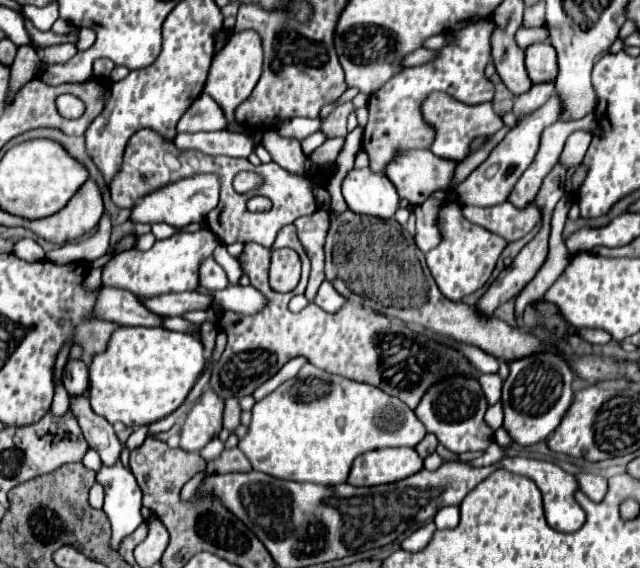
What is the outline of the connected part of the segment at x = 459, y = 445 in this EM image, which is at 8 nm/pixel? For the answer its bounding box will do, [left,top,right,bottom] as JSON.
[415,377,493,455]

